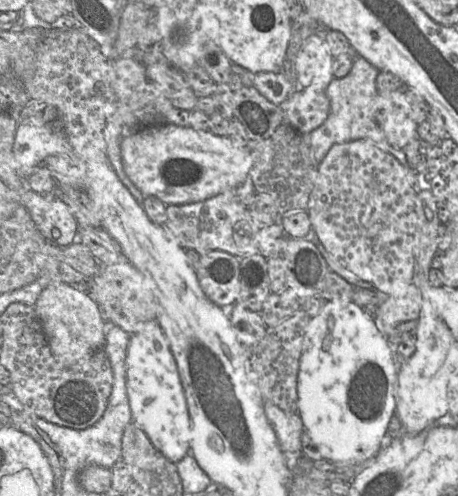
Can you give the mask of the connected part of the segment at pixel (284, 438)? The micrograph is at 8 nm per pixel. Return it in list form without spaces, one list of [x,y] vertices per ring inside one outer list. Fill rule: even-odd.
[[[266,400],[265,415],[272,425],[279,445],[287,456],[302,455],[301,436],[305,430],[298,413],[288,413]]]

